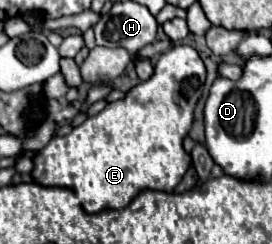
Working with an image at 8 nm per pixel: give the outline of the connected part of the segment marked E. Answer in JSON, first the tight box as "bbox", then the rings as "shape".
{"bbox":[32,44,206,214],"shape":[[[184,44],[170,48],[160,56],[150,80],[134,86],[124,100],[90,116],[68,136],[54,136],[46,148],[38,150],[32,156],[32,182],[72,190],[88,214],[106,208],[120,210],[142,190],[172,192],[192,164],[182,148],[182,138],[192,126],[194,104],[204,82],[206,68],[198,52]]]}

